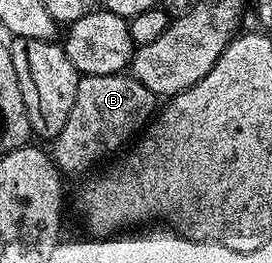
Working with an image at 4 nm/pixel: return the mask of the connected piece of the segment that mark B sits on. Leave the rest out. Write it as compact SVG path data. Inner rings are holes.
M133 74L81 76L76 89L76 101L72 101L72 113L68 113L64 129L60 129L52 141L52 158L59 172L66 177L86 175L97 163L116 154L153 120L156 114L154 103L156 96L144 89L144 85L140 85Z

